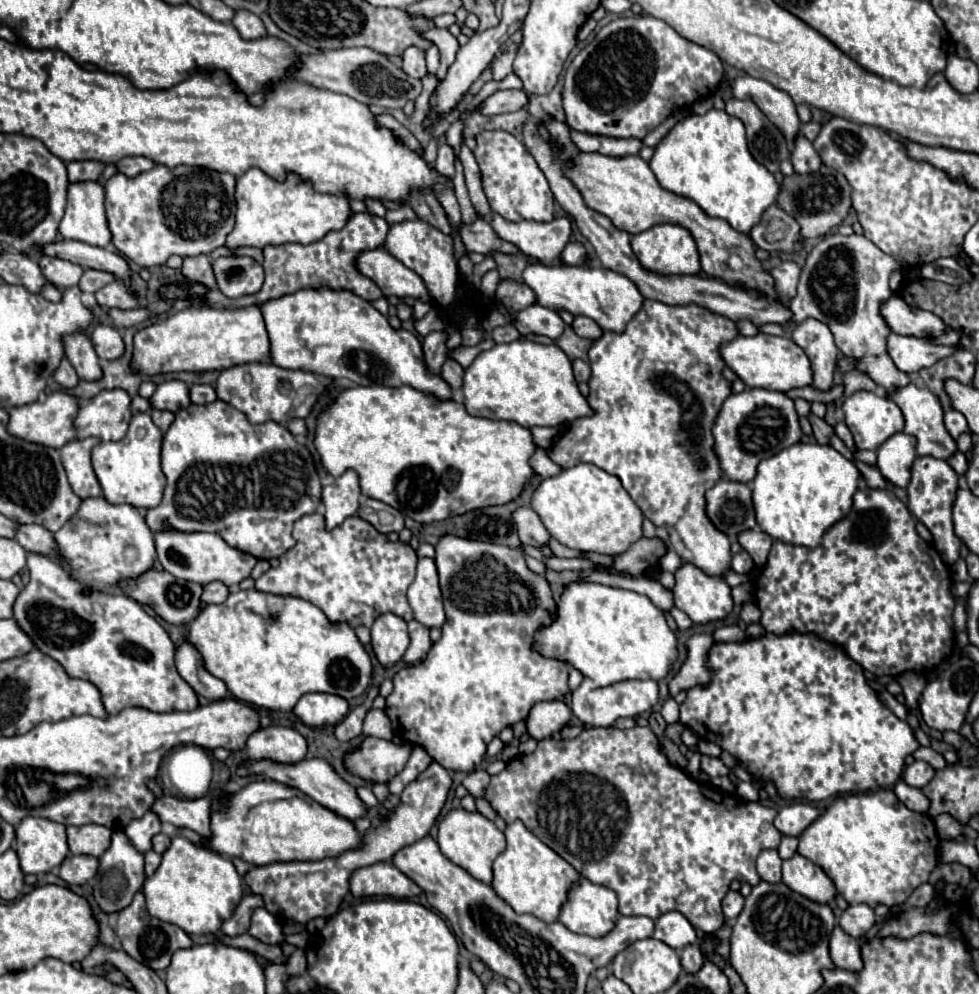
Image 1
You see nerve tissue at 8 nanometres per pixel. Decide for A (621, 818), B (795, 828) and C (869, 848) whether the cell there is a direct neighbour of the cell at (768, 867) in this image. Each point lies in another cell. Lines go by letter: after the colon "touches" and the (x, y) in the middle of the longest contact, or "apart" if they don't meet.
A: touches (756, 859)
B: apart
C: apart

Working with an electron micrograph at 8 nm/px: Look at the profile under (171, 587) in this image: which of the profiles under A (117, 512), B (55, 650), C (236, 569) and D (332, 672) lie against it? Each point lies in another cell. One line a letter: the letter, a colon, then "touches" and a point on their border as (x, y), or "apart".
A: touches (131, 577)
B: touches (130, 598)
C: touches (183, 579)
D: touches (195, 616)

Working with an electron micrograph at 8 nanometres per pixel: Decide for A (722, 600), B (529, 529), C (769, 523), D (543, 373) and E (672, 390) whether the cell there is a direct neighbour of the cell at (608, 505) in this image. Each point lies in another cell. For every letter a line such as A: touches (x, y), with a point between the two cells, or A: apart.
A: apart
B: touches (541, 521)
C: apart
D: apart
E: touches (615, 477)

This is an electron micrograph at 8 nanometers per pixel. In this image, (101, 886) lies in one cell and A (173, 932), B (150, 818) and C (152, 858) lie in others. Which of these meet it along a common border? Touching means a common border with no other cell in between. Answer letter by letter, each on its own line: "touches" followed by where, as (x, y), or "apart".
A: touches (127, 905)
B: touches (132, 843)
C: touches (144, 865)

